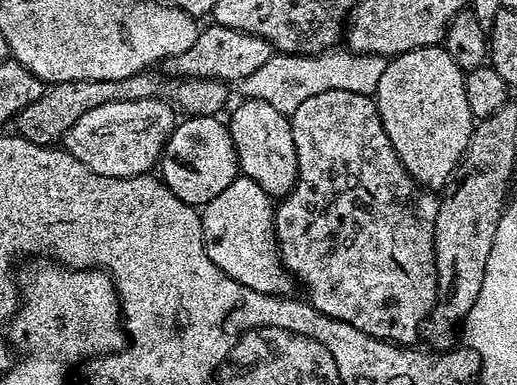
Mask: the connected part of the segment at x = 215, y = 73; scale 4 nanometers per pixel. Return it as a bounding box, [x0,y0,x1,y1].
[164,23,276,82]

